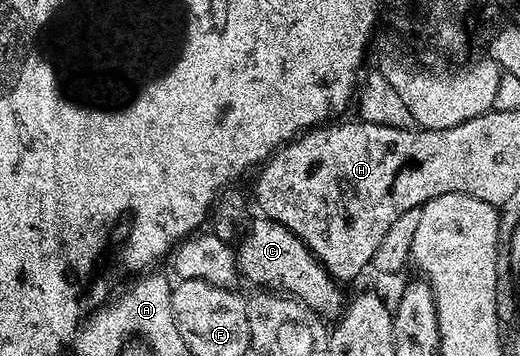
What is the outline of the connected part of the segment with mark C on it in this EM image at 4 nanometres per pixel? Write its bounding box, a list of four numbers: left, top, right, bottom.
[235,217,346,317]

